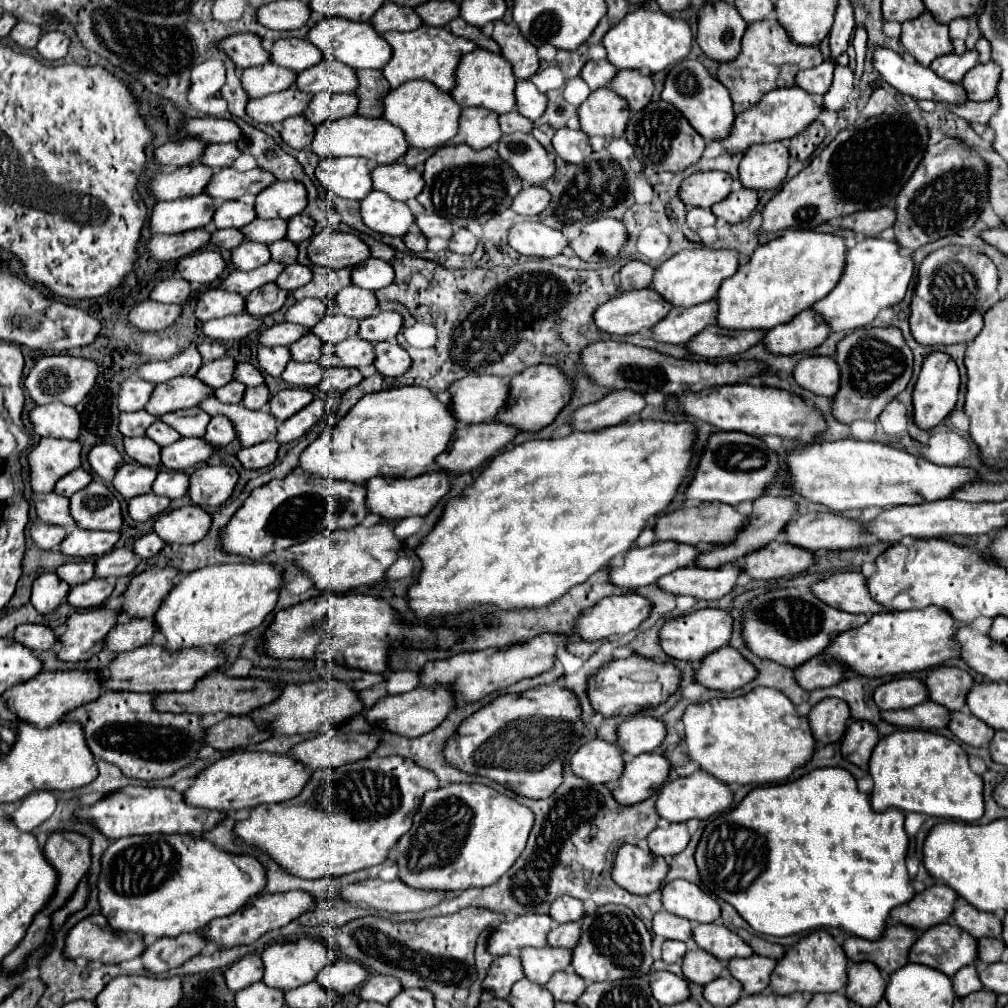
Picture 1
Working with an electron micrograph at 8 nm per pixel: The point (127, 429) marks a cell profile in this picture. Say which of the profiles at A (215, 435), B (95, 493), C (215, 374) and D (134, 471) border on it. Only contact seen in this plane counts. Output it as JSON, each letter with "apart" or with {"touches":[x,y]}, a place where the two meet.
{"A":"apart","B":"apart","C":"apart","D":"apart"}

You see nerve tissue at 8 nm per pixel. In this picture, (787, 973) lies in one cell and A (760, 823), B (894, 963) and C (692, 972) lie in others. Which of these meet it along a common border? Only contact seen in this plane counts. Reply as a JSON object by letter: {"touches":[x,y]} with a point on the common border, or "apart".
{"A":{"touches":[817,928]},"B":{"touches":[844,953]},"C":"apart"}

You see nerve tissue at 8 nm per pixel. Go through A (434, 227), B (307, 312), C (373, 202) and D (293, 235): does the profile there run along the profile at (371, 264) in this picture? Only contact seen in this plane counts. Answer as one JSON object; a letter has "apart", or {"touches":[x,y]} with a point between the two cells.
{"A":"apart","B":"apart","C":"apart","D":"apart"}

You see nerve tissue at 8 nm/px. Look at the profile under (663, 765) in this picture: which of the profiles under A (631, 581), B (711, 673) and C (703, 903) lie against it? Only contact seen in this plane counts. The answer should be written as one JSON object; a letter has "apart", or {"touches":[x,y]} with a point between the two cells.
{"A":"apart","B":"apart","C":"apart"}

